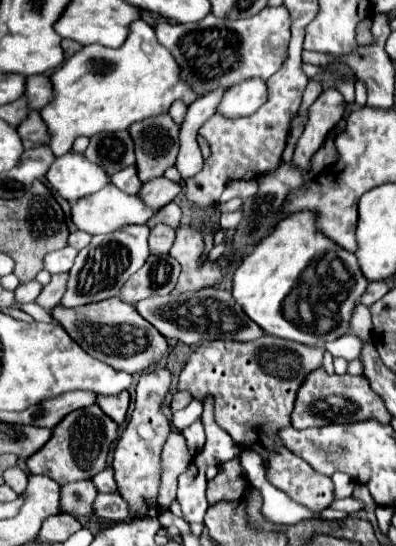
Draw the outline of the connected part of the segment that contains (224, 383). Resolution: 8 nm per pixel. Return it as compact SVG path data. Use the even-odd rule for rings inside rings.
M261 336L253 342L209 340L193 350L177 384L179 390L189 392L199 402L211 396L215 422L237 446L261 456L267 480L275 488L313 512L319 512L333 502L333 482L329 476L317 474L305 460L295 456L283 440L279 440L279 430L291 426L291 412L299 386L307 374L323 366L323 354L323 348L273 336Z

